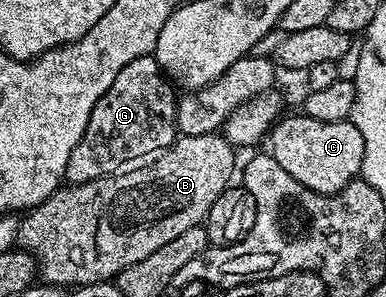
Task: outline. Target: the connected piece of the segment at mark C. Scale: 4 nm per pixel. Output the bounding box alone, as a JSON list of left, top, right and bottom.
[269,112,365,194]

